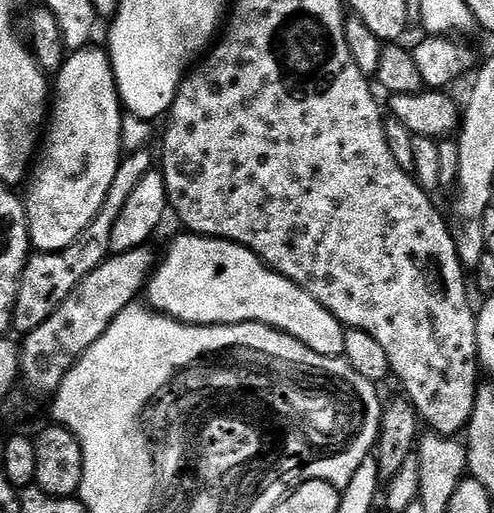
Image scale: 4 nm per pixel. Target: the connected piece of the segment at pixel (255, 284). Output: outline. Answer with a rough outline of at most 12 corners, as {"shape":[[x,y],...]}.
{"shape":[[182,233],[145,288],[198,327],[263,323],[342,356],[345,328],[228,239]]}

